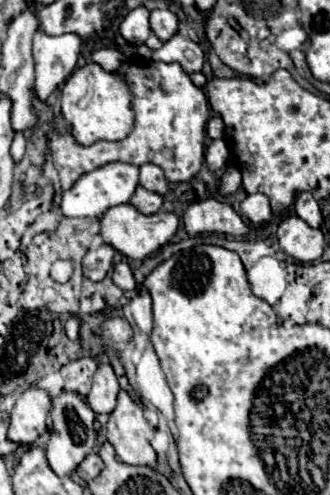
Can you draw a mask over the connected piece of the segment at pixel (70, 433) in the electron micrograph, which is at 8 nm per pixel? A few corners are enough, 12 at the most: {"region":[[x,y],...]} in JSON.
{"region":[[75,391],[53,403],[45,457],[59,477],[97,439],[95,413]]}

